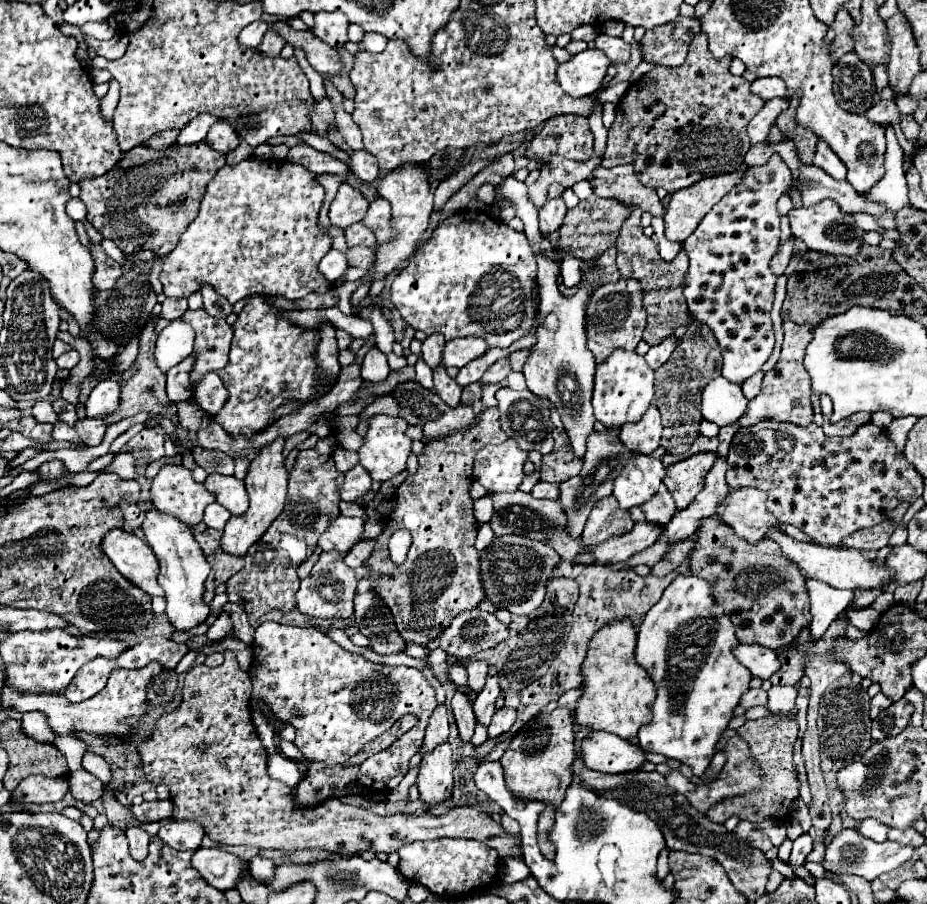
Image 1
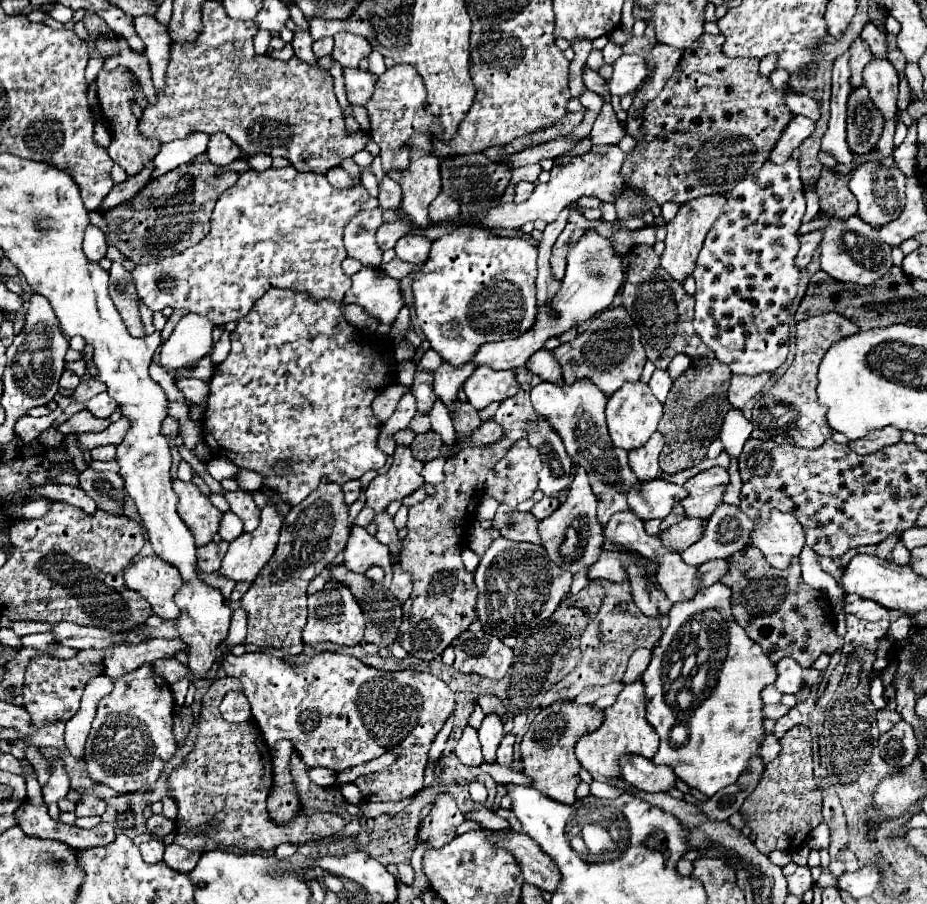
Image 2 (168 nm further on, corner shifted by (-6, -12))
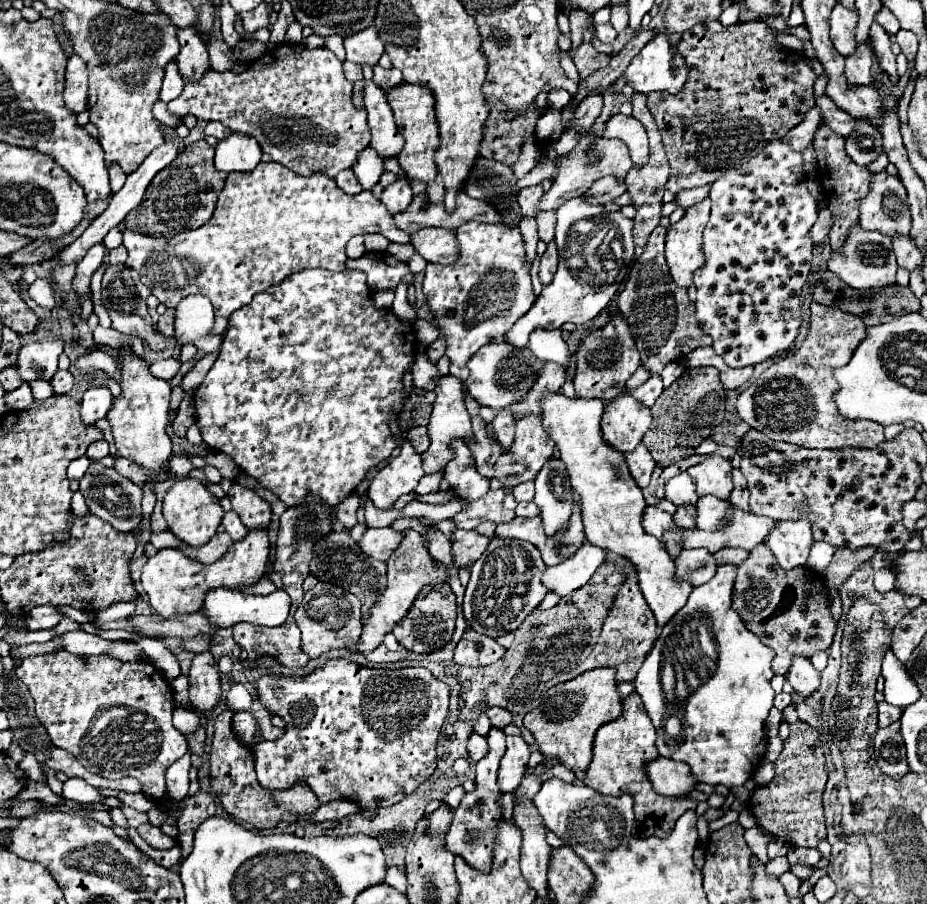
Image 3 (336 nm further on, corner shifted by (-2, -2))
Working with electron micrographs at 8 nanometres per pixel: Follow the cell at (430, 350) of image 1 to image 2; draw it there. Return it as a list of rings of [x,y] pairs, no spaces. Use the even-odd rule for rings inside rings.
[[[443,360],[443,364],[433,372],[435,374],[435,394],[447,404],[451,412],[451,402],[457,400],[459,386],[473,374],[477,366],[473,362],[463,364],[463,366],[451,366],[449,362]]]

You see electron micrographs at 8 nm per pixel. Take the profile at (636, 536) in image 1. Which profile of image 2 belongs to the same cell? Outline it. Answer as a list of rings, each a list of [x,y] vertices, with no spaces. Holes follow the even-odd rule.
[[[685,518],[683,522],[663,530],[657,534],[657,538],[661,540],[661,544],[671,550],[671,552],[679,552],[685,550],[685,546],[691,546],[693,542],[697,542],[703,534],[705,528],[705,520],[701,518]]]

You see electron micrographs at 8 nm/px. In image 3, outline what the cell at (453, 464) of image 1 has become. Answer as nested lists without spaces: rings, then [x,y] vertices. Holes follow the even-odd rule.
[[[441,584],[439,590],[423,588],[415,604],[411,606],[411,612],[407,612],[407,616],[395,626],[393,636],[403,648],[417,654],[429,654],[443,648],[451,640],[455,632],[455,618],[457,618],[457,604],[455,604],[455,594],[451,592],[449,584]]]

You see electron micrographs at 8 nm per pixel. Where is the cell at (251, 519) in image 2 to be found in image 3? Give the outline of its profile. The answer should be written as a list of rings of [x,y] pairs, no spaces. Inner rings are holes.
[[[233,484],[229,490],[229,500],[233,504],[233,510],[237,512],[237,516],[249,530],[257,530],[257,528],[267,530],[269,528],[271,506],[257,492],[253,492],[251,488]]]

